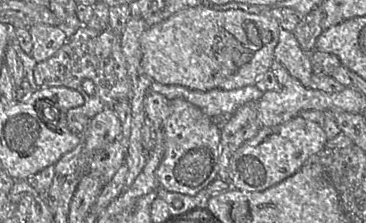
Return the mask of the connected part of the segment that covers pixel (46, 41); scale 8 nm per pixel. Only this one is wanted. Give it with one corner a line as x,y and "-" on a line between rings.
36,24
29,30
33,43
30,55
37,63
52,57
68,40
68,35
59,26

